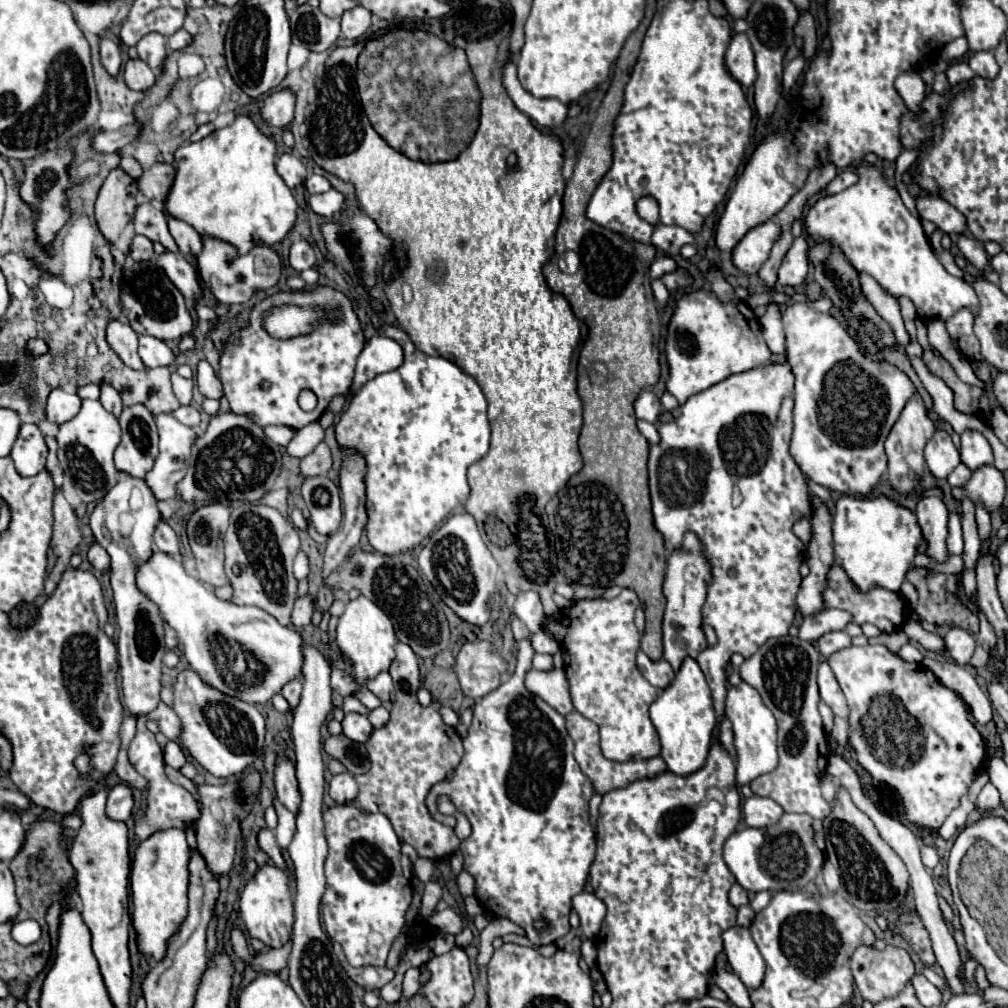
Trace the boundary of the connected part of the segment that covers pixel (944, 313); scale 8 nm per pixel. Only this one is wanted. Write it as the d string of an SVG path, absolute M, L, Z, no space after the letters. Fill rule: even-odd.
M855 164L861 180L839 194L817 200L805 218L807 234L839 244L859 272L871 274L891 296L909 296L917 312L927 320L937 314L941 320L947 320L963 306L973 308L973 314L977 314L975 290L963 278L951 276L941 266L921 222L909 214L899 192L885 184L875 166Z

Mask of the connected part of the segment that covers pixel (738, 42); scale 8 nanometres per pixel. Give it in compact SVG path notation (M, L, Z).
M735 34L727 54L725 54L725 64L731 72L731 76L741 82L743 86L751 86L757 78L755 64L753 64L753 50L749 44L749 38L745 34Z

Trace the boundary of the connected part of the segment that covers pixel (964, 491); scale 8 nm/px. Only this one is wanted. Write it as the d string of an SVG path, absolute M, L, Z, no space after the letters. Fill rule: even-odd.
M985 464L985 466L979 466L973 472L973 476L967 482L965 488L953 488L953 496L957 500L961 500L963 496L967 496L975 504L983 502L985 508L989 512L993 512L993 510L997 510L1003 504L1005 490L1007 490L1007 486L1005 486L1003 474L995 466Z

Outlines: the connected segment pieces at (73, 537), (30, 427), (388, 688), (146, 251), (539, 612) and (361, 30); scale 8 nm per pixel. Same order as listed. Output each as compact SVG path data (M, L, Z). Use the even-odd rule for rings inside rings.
M61 492L55 494L53 518L55 518L53 538L51 538L51 546L49 546L49 564L47 564L47 578L45 578L45 594L47 596L51 596L53 590L57 588L61 574L69 566L69 558L73 556L73 550L81 542L77 516ZM55 554L57 554L57 560L55 560Z
M21 424L19 436L9 454L15 462L15 468L21 476L33 476L45 468L47 444L37 424Z
M381 672L375 678L367 680L365 682L365 688L369 688L383 704L389 704L391 702L391 696L393 696L393 680L391 680L389 672Z
M135 235L131 242L131 258L133 260L151 260L153 258L153 244L143 235Z
M521 592L517 596L517 602L515 602L515 608L513 608L513 614L523 620L527 624L529 630L537 630L541 628L543 624L543 604L541 604L541 596L539 592Z
M363 6L351 8L341 18L341 32L349 40L359 40L371 28L371 12Z

